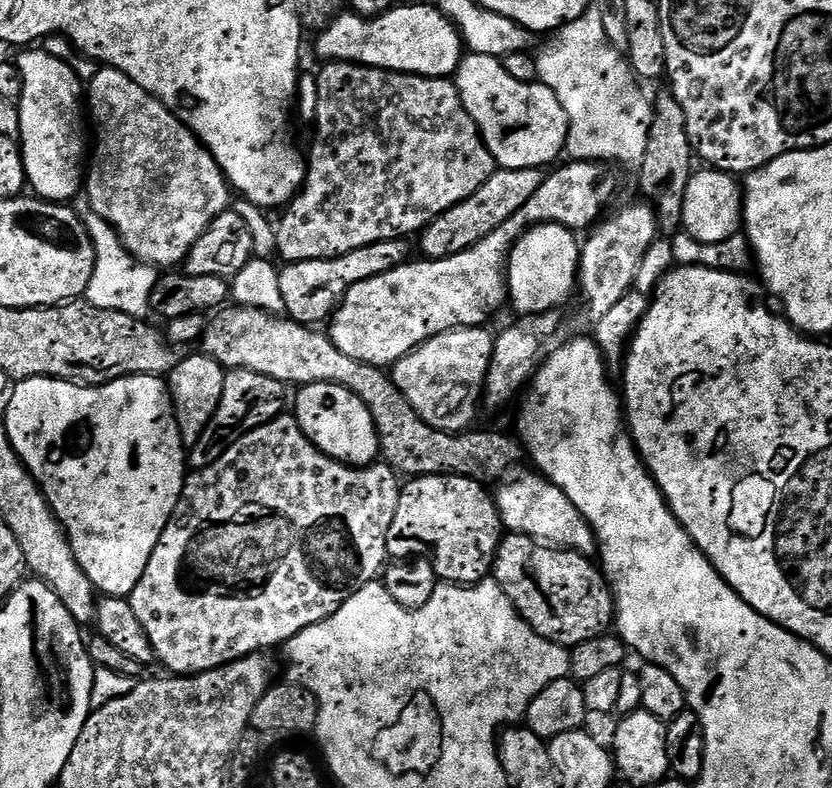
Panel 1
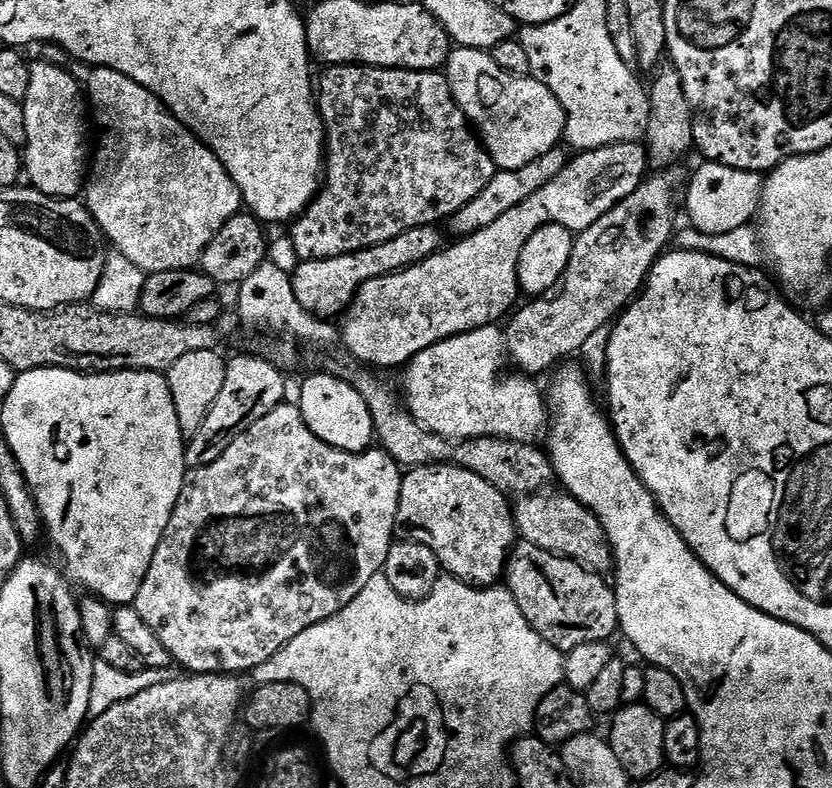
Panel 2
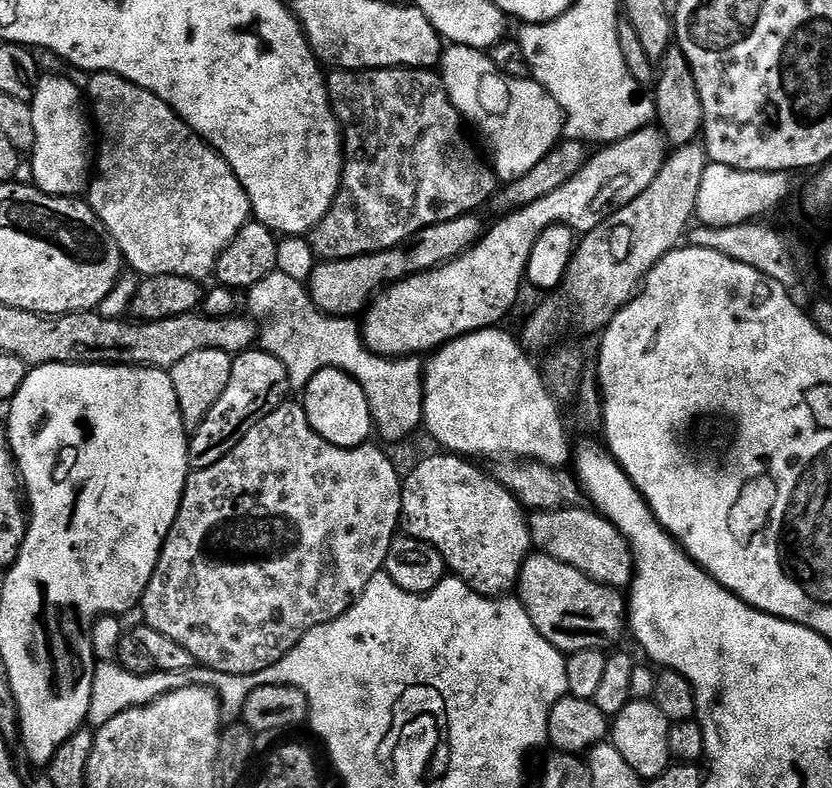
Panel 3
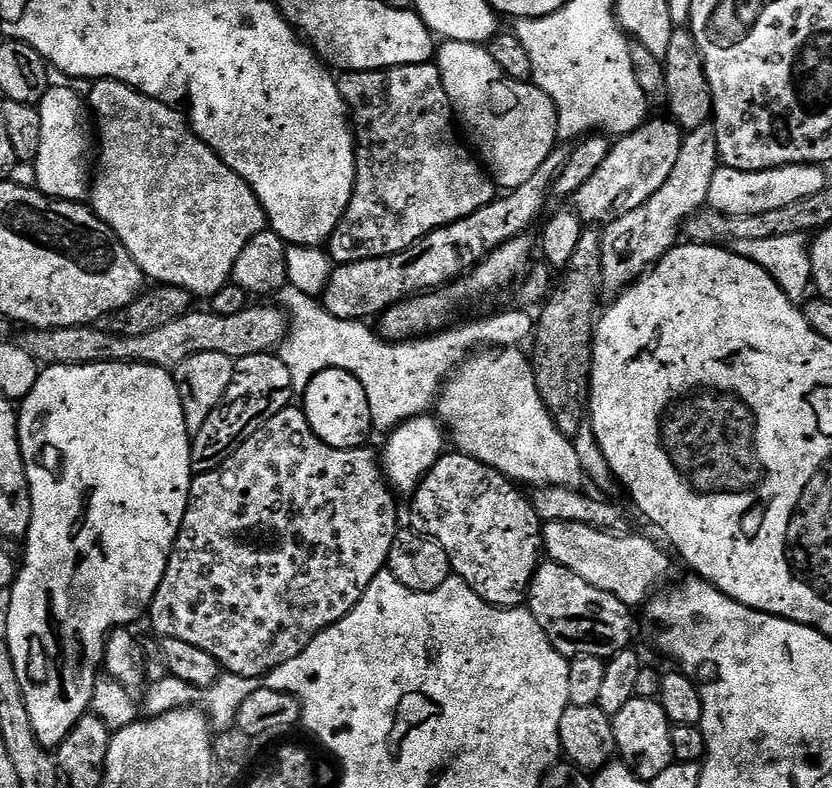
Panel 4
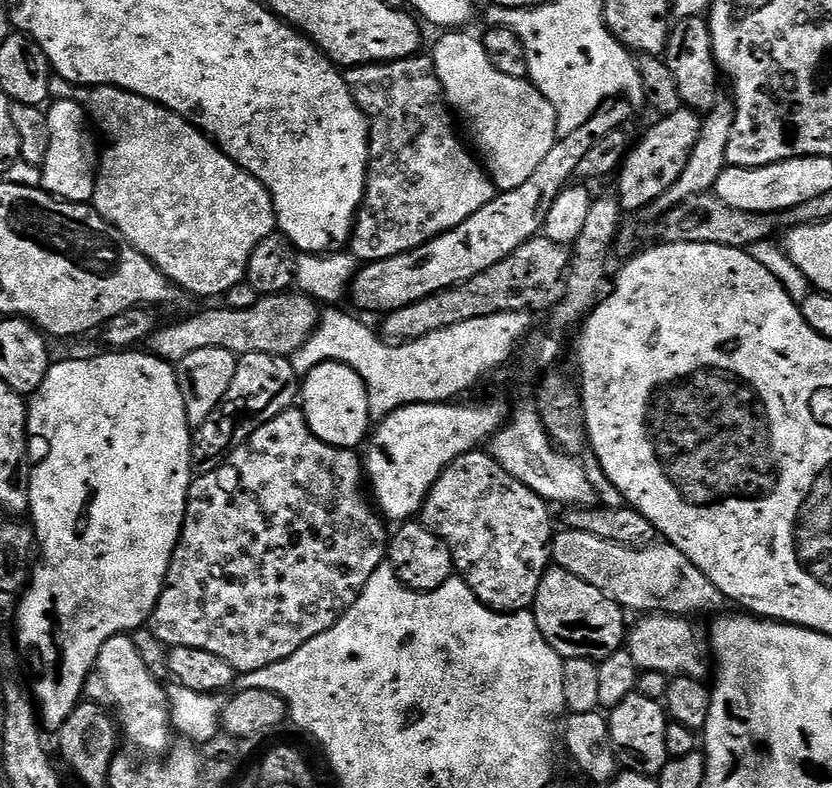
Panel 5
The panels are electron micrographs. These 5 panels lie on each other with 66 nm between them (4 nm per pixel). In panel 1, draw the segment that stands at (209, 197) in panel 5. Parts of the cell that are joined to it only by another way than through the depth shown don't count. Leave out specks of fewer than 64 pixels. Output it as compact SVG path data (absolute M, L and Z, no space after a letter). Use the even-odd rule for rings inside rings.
M104 66L99 71L100 73L92 81L87 81L86 84L86 108L90 113L91 127L92 124L96 127L96 149L93 152L91 149L90 163L86 168L86 192L88 188L88 204L92 207L89 209L116 230L124 248L131 256L160 270L175 269L177 266L183 265L185 258L188 257L188 251L192 249L194 242L198 242L198 238L202 236L204 231L212 225L214 218L229 211L228 192L230 193L230 185L228 179L224 177L224 171L220 169L218 162L212 157L212 153L200 143L200 139L166 105L155 100L150 93L142 90L142 86L138 86L138 82L134 82L117 68Z

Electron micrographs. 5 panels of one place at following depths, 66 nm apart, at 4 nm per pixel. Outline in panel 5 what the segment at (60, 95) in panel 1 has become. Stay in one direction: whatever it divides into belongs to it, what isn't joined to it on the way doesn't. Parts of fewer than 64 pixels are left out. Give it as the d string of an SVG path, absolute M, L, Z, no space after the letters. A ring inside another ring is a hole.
M60 100L54 104L47 109L50 150L42 165L42 187L57 200L64 200L68 204L89 203L96 189L98 171L98 140L90 127L89 113L81 101L79 104L76 100Z

